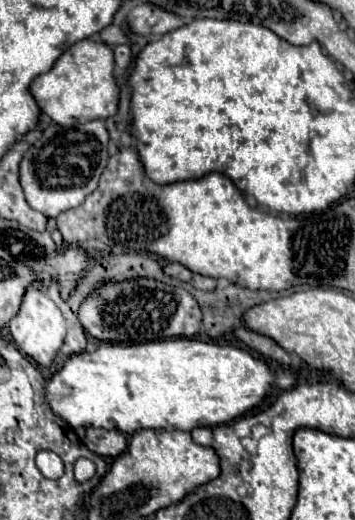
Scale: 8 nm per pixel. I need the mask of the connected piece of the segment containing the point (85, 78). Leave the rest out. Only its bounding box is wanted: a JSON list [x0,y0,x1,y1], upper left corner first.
[29,39,119,125]

